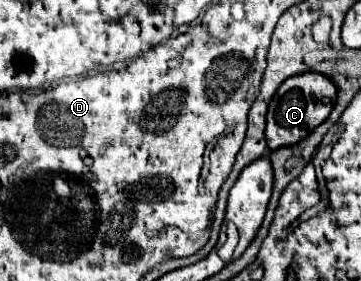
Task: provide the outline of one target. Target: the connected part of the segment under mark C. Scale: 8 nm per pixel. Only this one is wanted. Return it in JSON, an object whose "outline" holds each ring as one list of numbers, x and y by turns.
{"outline":[[306,71,294,77,288,77,278,91,274,93,270,105,268,105,268,115,266,115,266,141,270,149,294,145,300,139,304,139,312,129,316,129,320,123,328,119,336,105,338,97,338,87,336,83,316,71]]}

